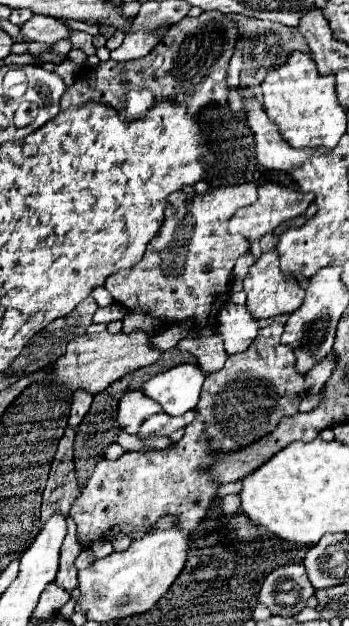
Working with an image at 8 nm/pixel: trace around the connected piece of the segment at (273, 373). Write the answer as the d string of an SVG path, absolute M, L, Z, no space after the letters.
M272 321L270 325L262 327L258 337L252 341L252 345L238 353L230 355L224 369L212 373L206 377L200 403L196 407L198 417L184 429L184 437L178 443L172 443L168 449L162 451L150 451L150 453L124 453L116 461L102 459L94 473L84 487L82 495L74 501L70 509L70 517L78 525L78 539L86 545L94 541L114 541L118 533L126 533L132 539L142 537L146 531L154 527L154 523L162 515L174 515L178 517L178 527L186 531L194 531L196 525L204 519L212 499L216 497L218 483L210 473L206 473L206 465L210 465L208 457L214 457L214 453L230 453L234 449L242 449L242 445L252 445L254 441L260 441L266 437L266 433L272 433L278 427L278 421L286 415L298 413L300 401L306 395L304 377L302 373L294 371L294 349L290 345L280 343L284 323Z

